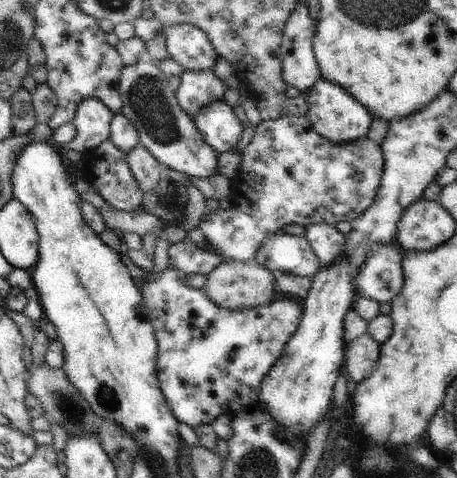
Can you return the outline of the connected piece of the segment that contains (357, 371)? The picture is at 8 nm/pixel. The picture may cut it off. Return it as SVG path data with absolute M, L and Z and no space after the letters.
M367 332L355 338L345 346L345 360L343 372L356 384L368 378L374 370L378 360L379 346L381 344Z

